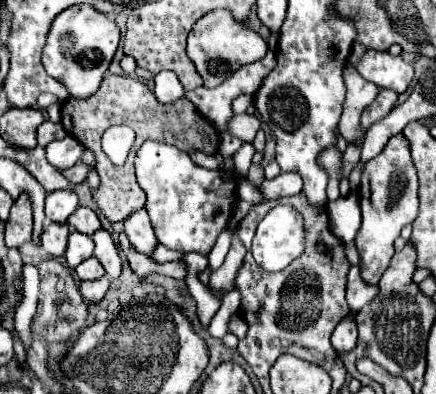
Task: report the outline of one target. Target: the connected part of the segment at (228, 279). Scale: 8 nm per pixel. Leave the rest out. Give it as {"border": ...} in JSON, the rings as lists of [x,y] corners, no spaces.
{"border":[[[233,231],[233,241],[231,241],[231,249],[227,253],[227,259],[219,269],[211,273],[209,288],[212,291],[222,291],[224,293],[233,290],[235,277],[241,263],[243,263],[243,257],[245,257],[245,247],[235,237],[235,231]]]}

